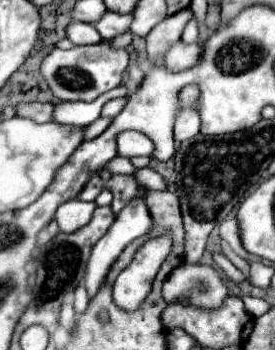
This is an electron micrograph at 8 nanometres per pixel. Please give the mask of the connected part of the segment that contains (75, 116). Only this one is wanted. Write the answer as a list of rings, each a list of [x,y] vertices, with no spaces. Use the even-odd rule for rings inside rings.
[[[117,87],[113,91],[103,93],[101,97],[97,97],[91,103],[57,103],[55,111],[53,111],[53,121],[69,123],[69,125],[91,125],[101,115],[101,107],[109,99],[127,95],[129,91],[131,91],[129,87]]]

